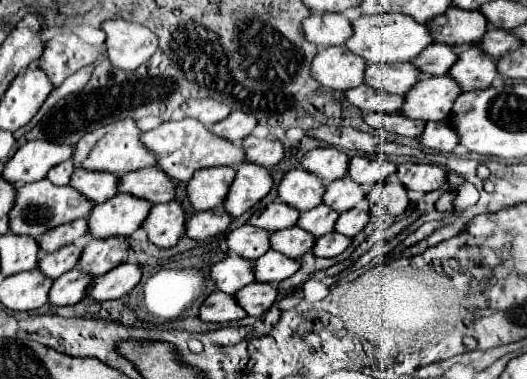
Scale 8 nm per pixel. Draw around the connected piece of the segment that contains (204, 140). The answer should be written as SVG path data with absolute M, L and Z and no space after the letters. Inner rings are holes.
M182 118L178 122L172 122L172 120L162 122L158 128L144 132L140 136L140 142L156 156L156 168L160 168L174 182L188 182L192 174L200 168L230 166L230 164L242 162L244 158L244 154L240 154L240 144L214 136L204 124L192 118Z

